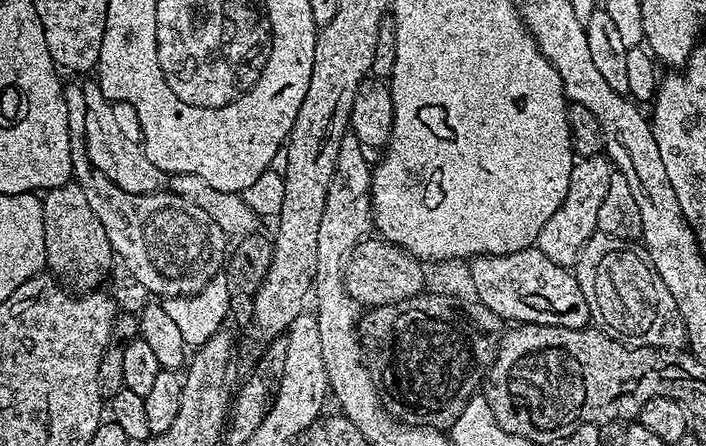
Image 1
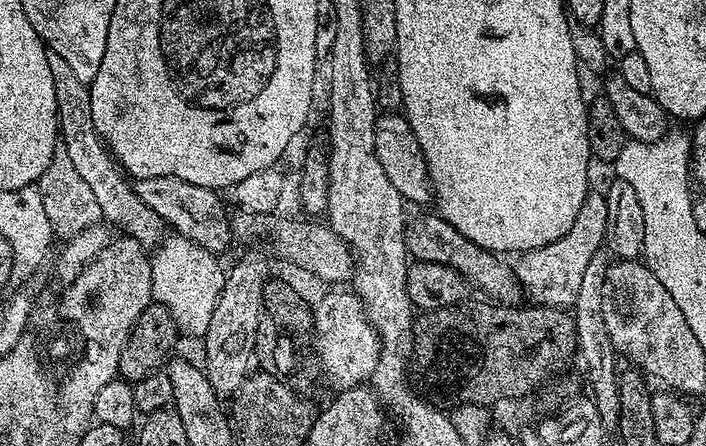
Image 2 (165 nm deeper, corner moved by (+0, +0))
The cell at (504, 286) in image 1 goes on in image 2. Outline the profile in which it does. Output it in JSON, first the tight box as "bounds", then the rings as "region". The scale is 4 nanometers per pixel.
{"bounds":[406,214,522,306],"region":[[[439,214],[420,216],[409,223],[406,228],[407,250],[410,257],[425,260],[435,264],[445,264],[454,269],[462,278],[468,281],[473,289],[480,289],[485,297],[508,306],[522,295],[521,285],[518,283],[517,273],[507,264],[507,259],[501,258],[495,252],[487,252],[482,246],[470,242],[450,222],[446,222]]]}

